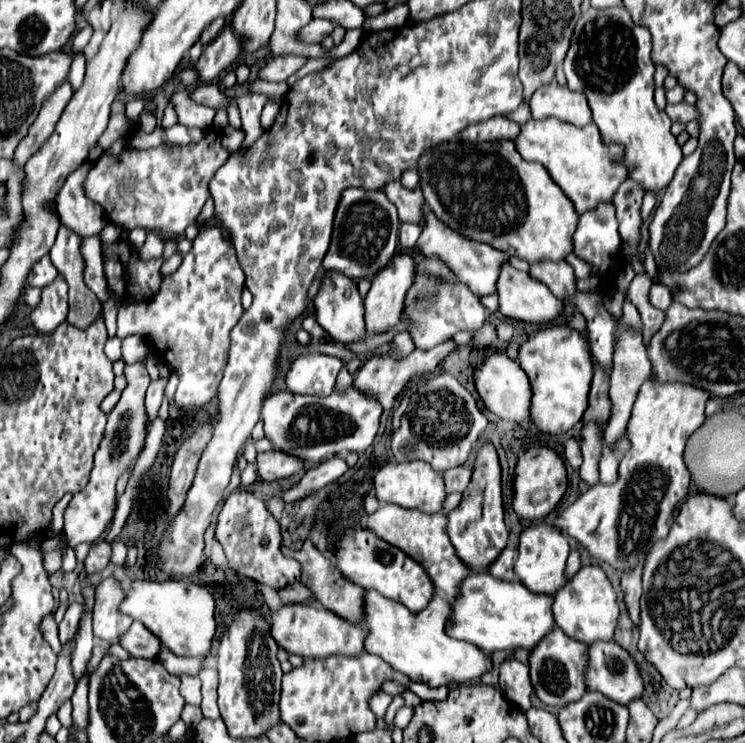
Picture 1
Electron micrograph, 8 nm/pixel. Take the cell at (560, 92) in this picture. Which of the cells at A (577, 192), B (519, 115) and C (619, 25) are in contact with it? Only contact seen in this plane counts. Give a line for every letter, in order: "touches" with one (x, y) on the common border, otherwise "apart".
A: touches (561, 121)
B: touches (529, 108)
C: touches (586, 99)

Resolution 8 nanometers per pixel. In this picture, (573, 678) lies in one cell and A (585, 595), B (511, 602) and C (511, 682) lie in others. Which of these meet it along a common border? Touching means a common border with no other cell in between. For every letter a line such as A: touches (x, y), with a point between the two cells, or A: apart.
A: touches (570, 636)
B: touches (542, 638)
C: touches (530, 678)

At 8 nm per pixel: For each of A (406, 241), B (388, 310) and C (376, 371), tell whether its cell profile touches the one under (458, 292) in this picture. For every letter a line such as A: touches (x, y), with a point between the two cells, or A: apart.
A: apart
B: touches (406, 294)
C: touches (434, 346)

